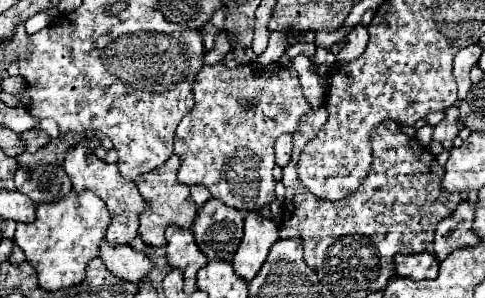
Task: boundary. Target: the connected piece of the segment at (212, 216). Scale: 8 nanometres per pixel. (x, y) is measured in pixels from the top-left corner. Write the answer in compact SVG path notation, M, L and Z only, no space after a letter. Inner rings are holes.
M210 198L198 208L192 224L194 240L208 260L232 260L242 240L244 216L236 208Z

